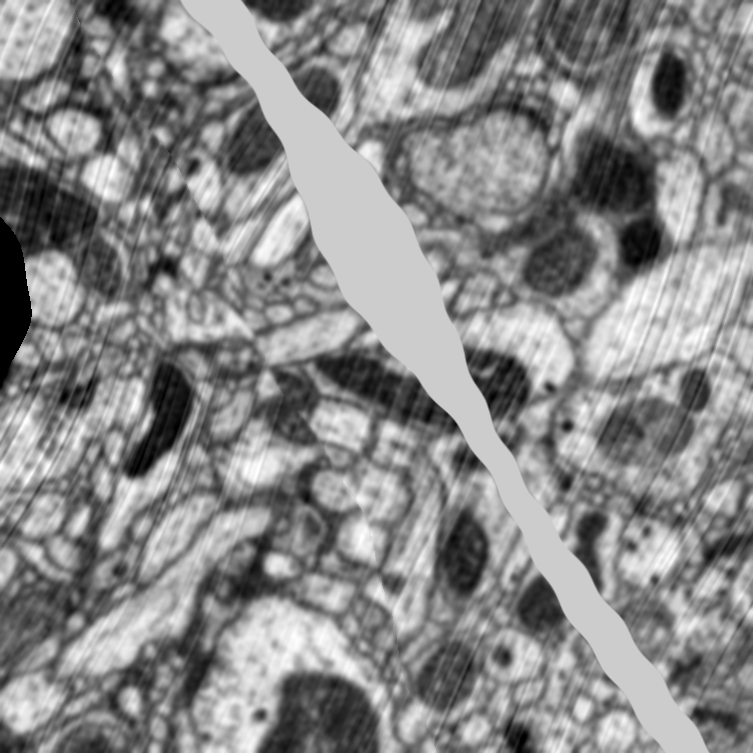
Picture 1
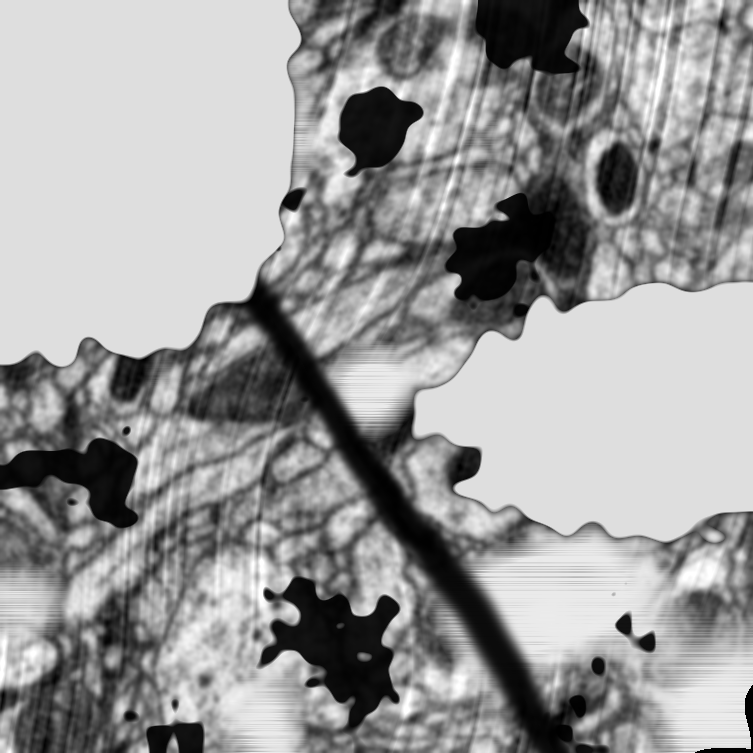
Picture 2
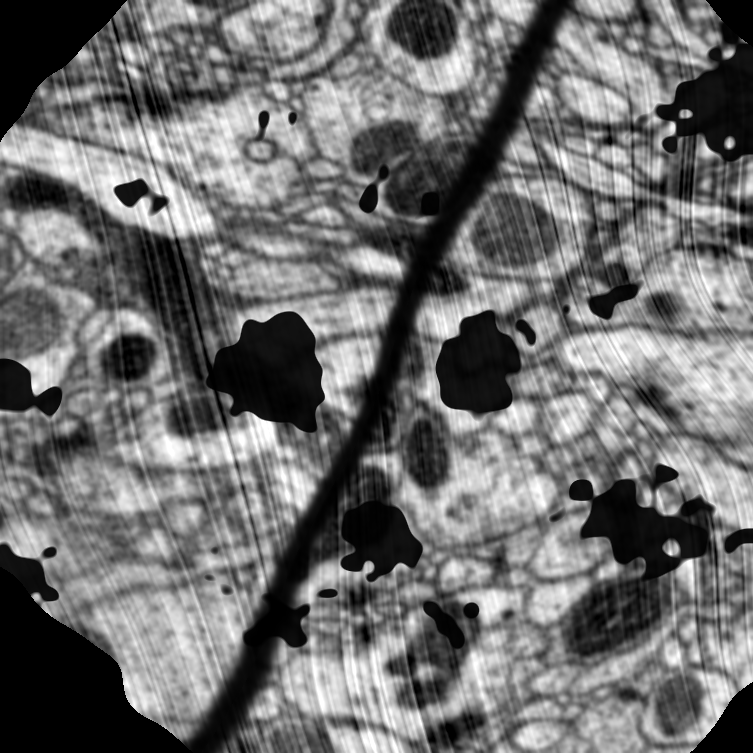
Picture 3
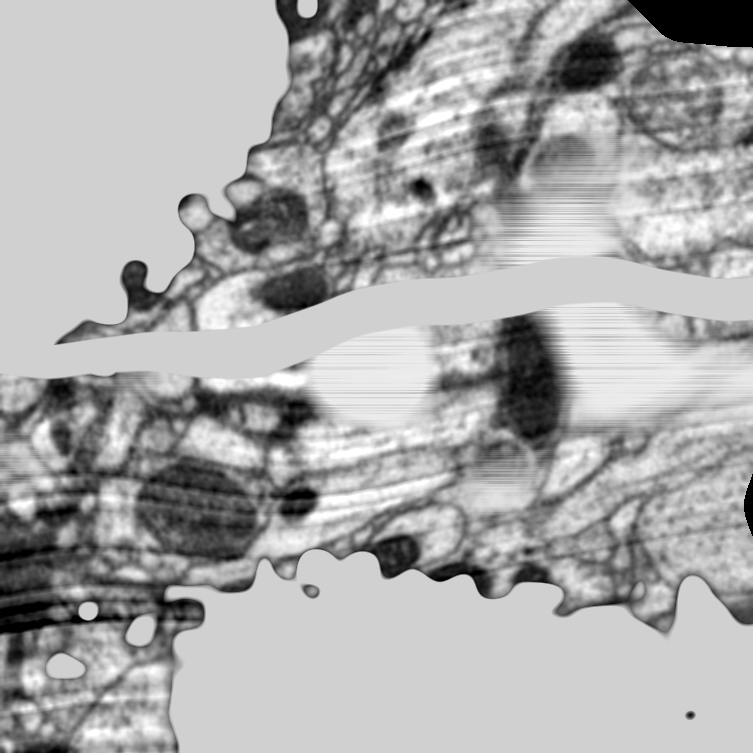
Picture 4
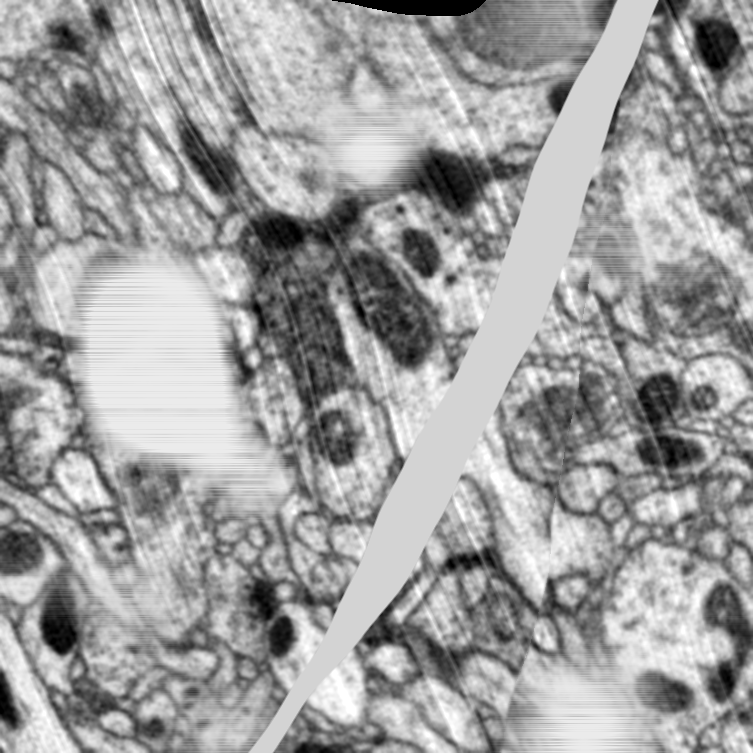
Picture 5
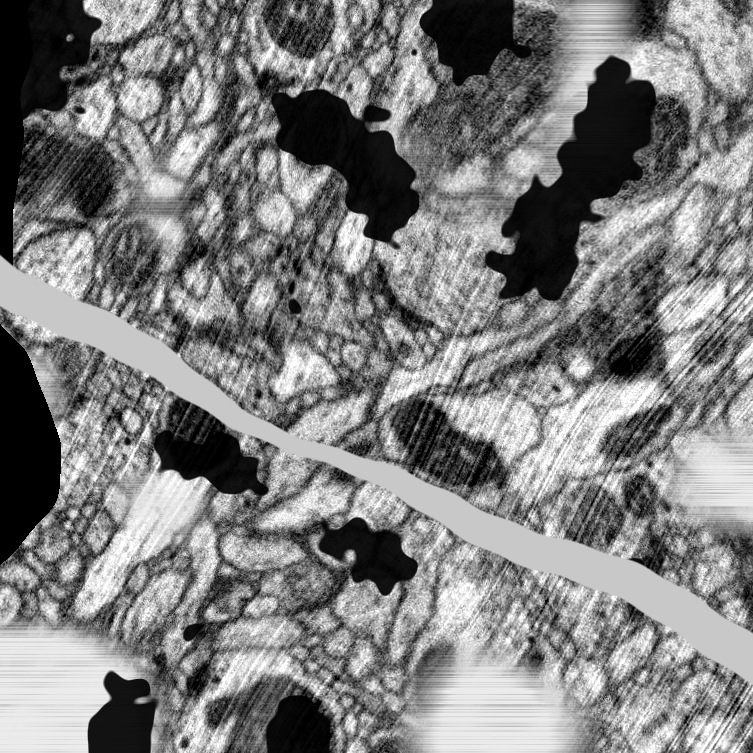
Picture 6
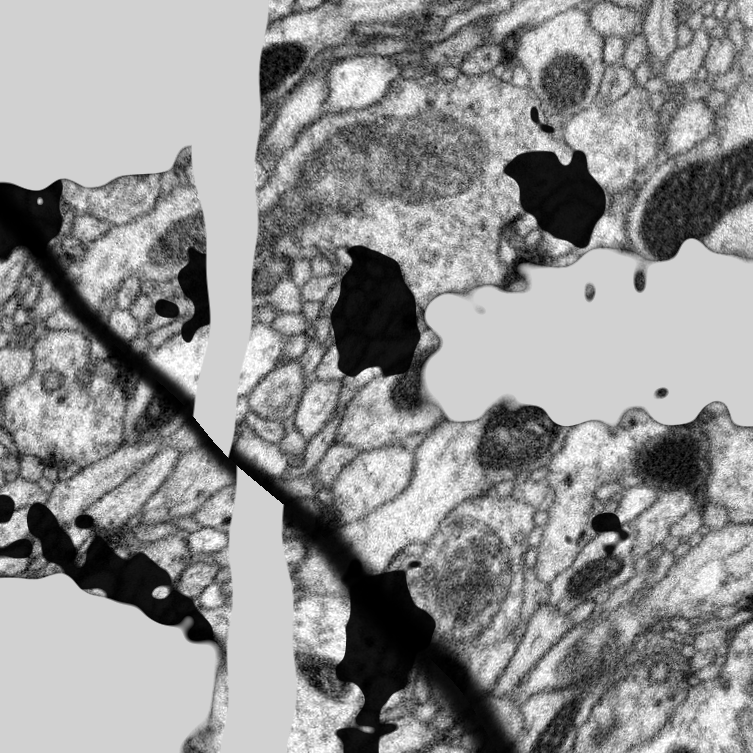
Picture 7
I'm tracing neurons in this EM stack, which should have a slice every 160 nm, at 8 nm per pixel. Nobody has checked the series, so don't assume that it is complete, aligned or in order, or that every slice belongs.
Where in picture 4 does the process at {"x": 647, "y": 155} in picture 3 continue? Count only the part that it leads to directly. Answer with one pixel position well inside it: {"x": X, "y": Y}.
{"x": 22, "y": 500}

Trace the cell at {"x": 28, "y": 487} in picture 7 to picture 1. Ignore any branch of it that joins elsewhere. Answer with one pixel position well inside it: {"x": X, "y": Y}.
{"x": 47, "y": 515}

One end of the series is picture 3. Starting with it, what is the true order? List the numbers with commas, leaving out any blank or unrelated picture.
3, 4, 2, 1, 6, 5, 7

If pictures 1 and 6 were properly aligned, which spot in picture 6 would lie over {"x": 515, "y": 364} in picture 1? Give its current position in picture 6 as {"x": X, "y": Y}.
{"x": 503, "y": 439}

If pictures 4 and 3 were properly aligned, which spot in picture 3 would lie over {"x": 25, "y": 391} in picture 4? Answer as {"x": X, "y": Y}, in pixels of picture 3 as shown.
{"x": 616, "y": 120}

